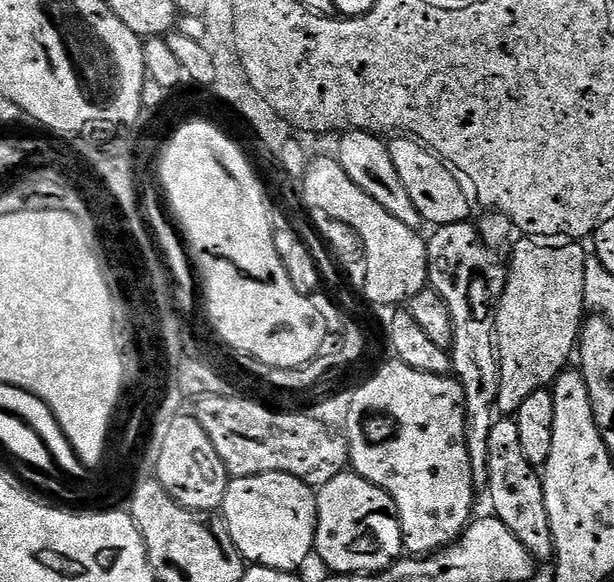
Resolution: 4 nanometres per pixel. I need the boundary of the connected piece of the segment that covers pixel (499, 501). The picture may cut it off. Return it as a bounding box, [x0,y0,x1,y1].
[488,418,555,561]

